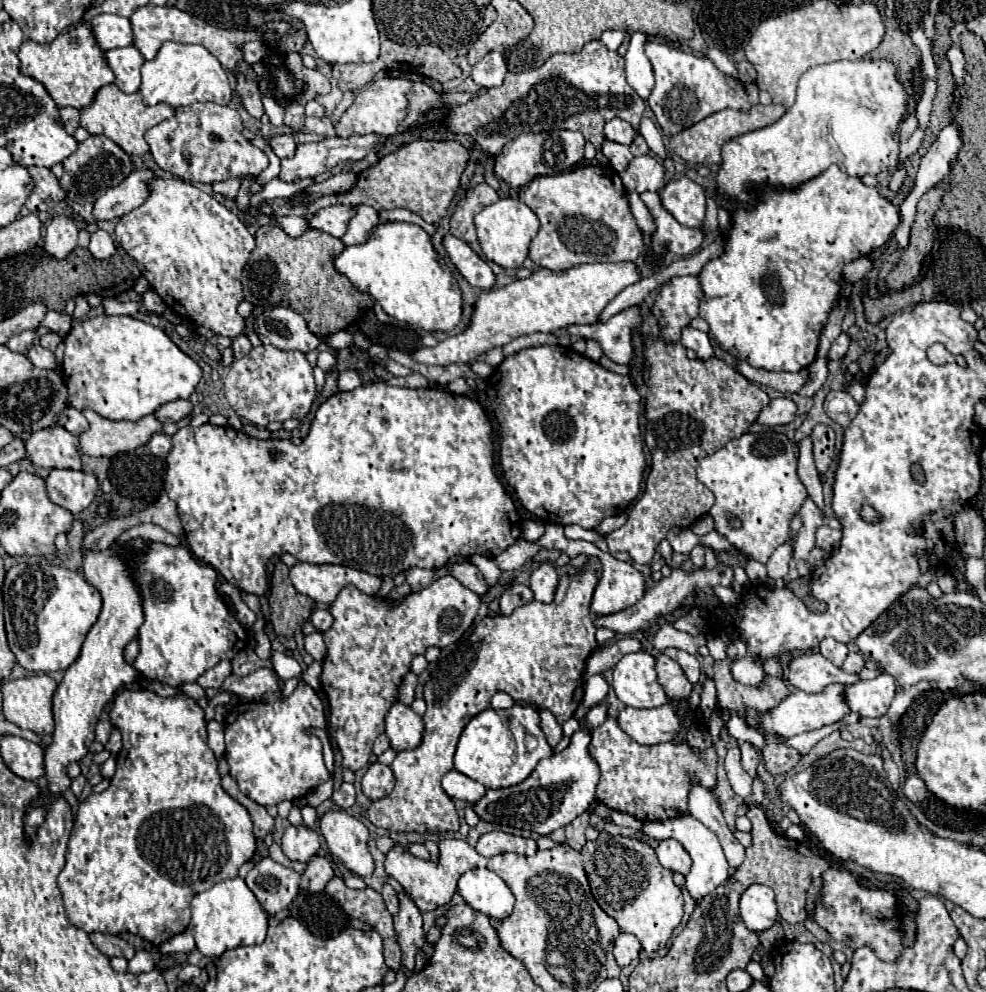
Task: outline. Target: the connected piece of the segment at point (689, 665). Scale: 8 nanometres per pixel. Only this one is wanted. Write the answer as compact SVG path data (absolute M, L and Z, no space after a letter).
M665 649L663 653L667 657L671 657L671 659L675 659L681 665L681 669L685 671L689 683L693 683L693 685L699 683L699 679L701 679L701 665L699 665L699 659L697 657L689 655L685 651L679 651L679 649Z

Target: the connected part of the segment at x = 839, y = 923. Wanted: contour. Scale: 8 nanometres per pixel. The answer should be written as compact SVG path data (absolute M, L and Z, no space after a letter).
M827 869L823 875L821 901L815 907L815 921L829 935L851 949L869 945L883 961L895 961L901 953L901 933L897 919L897 897L891 891L865 889L849 871Z

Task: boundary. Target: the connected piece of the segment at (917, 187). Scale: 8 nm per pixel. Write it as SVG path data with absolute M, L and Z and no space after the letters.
M955 123L947 125L939 137L931 143L929 151L923 155L919 171L915 175L915 183L909 191L909 195L905 197L905 201L901 203L899 211L901 211L901 223L895 229L895 239L899 243L901 249L907 247L909 243L909 227L915 219L915 205L921 199L921 195L935 187L939 181L943 181L949 173L949 165L951 161L957 157L957 151L961 147L961 137L959 137L959 129Z

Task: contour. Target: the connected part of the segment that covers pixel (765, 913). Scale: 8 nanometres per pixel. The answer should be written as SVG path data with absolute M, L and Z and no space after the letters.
M751 885L739 903L741 919L749 931L761 933L777 921L777 901L775 893L767 885Z

